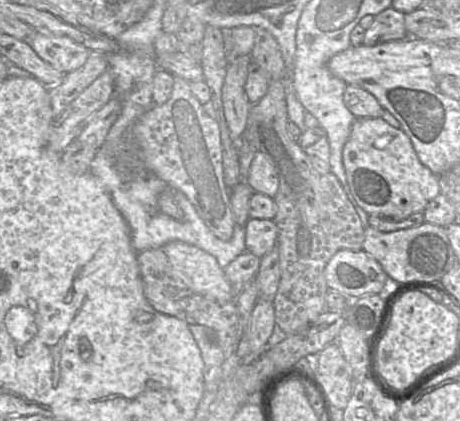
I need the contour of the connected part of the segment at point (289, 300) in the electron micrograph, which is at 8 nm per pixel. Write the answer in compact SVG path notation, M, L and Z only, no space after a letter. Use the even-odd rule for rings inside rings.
M270 81L267 93L250 107L248 133L257 151L262 152L272 163L279 178L279 188L274 197L277 213L273 220L278 227L277 247L281 277L273 305L276 325L287 335L293 335L314 323L327 309L326 294L329 288L325 279L325 267L338 250L362 250L364 227L338 178L332 172L319 173L299 144L291 138L287 129L288 121L285 81Z

